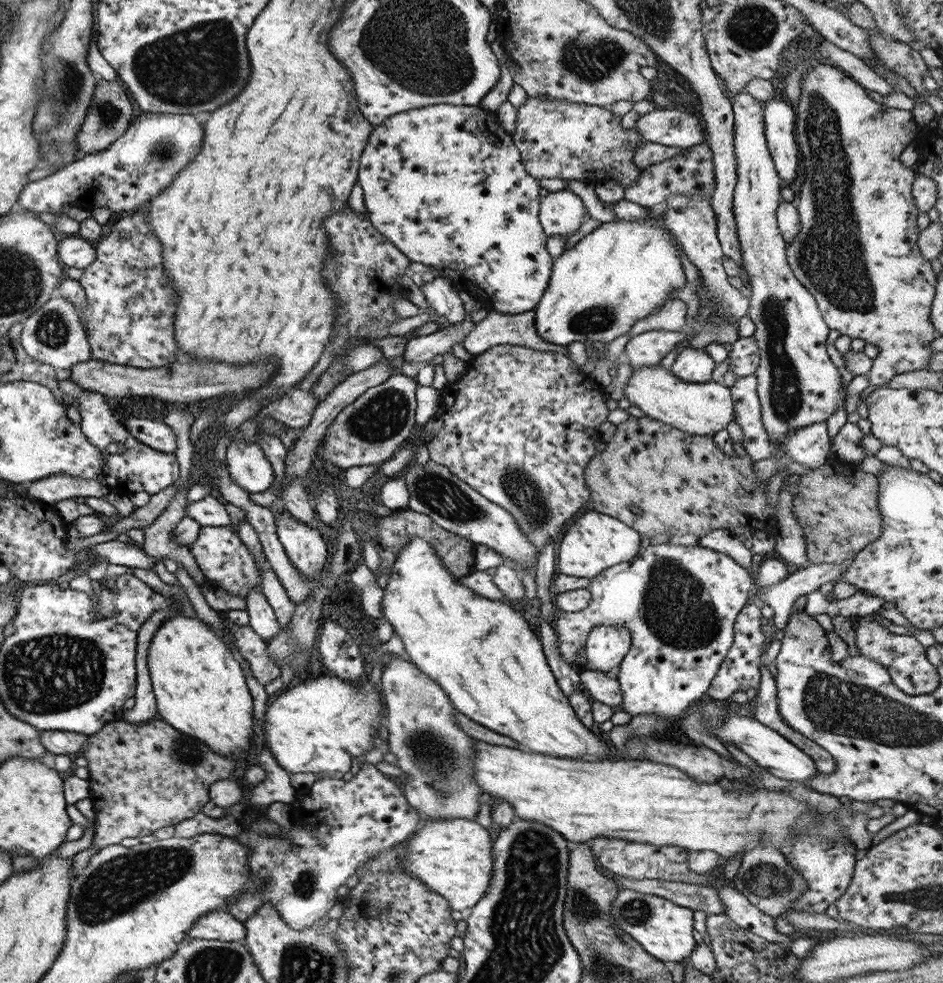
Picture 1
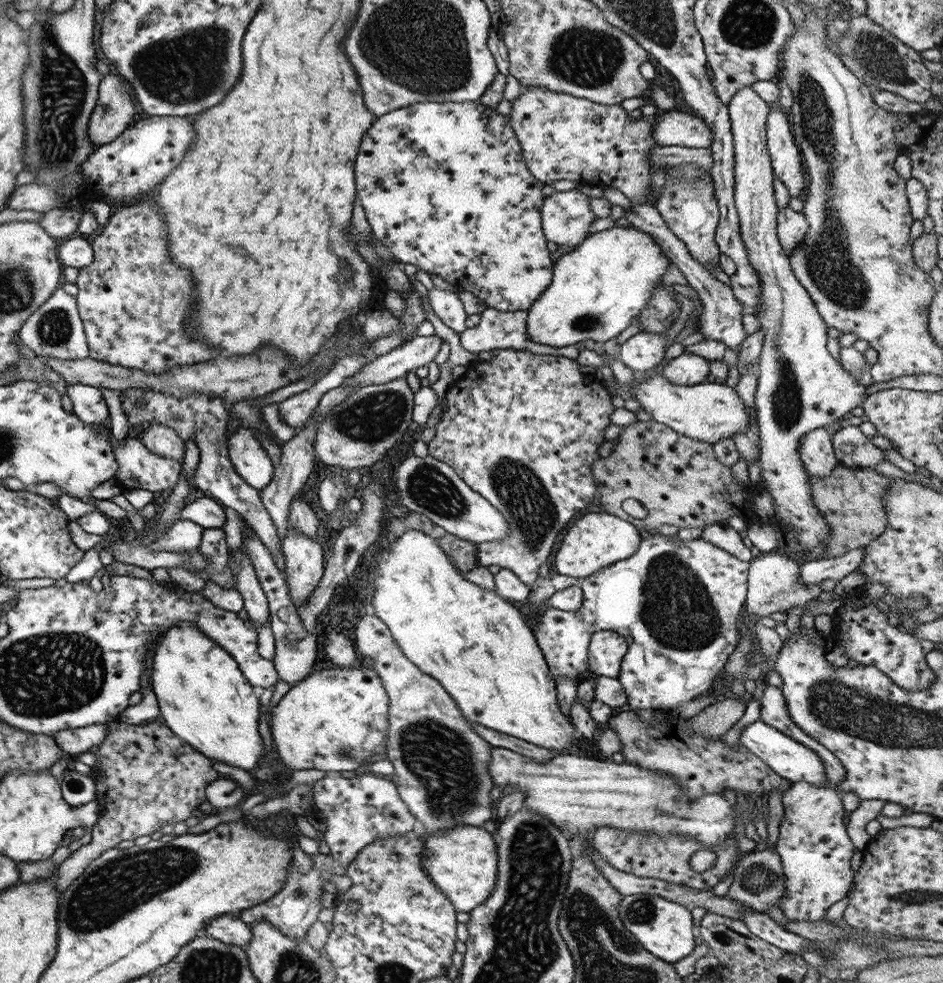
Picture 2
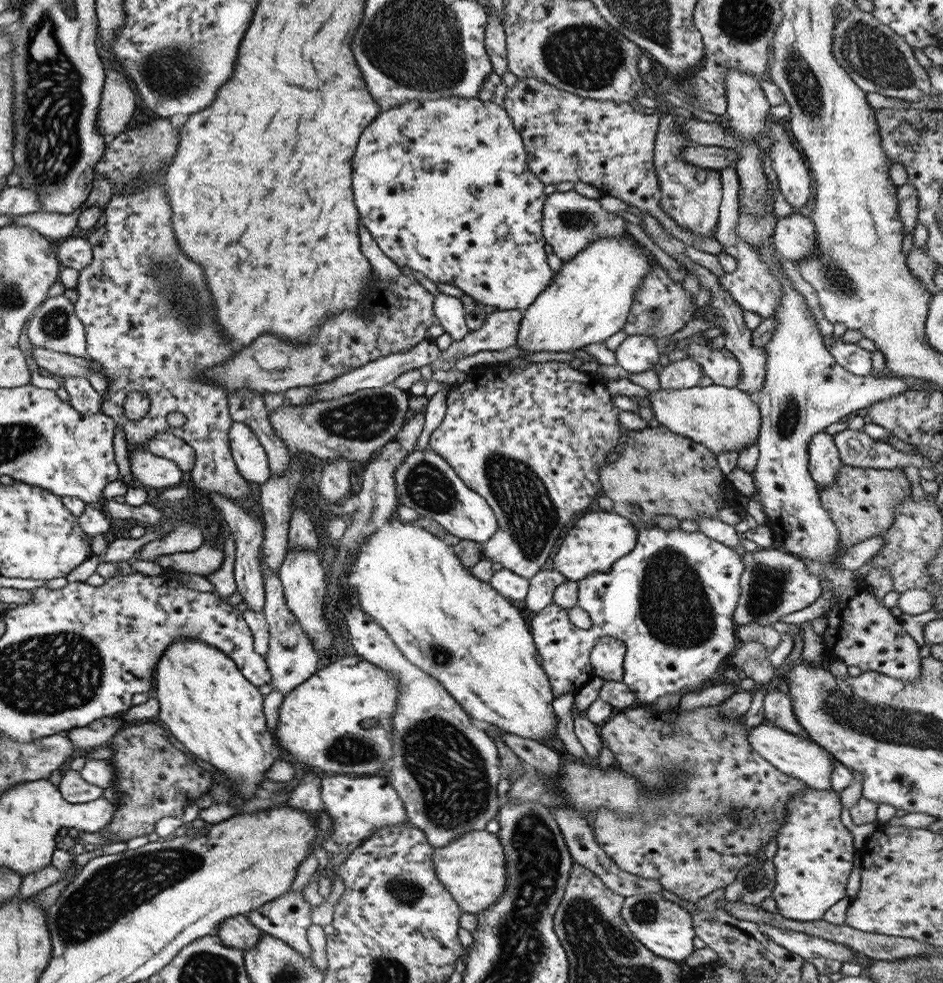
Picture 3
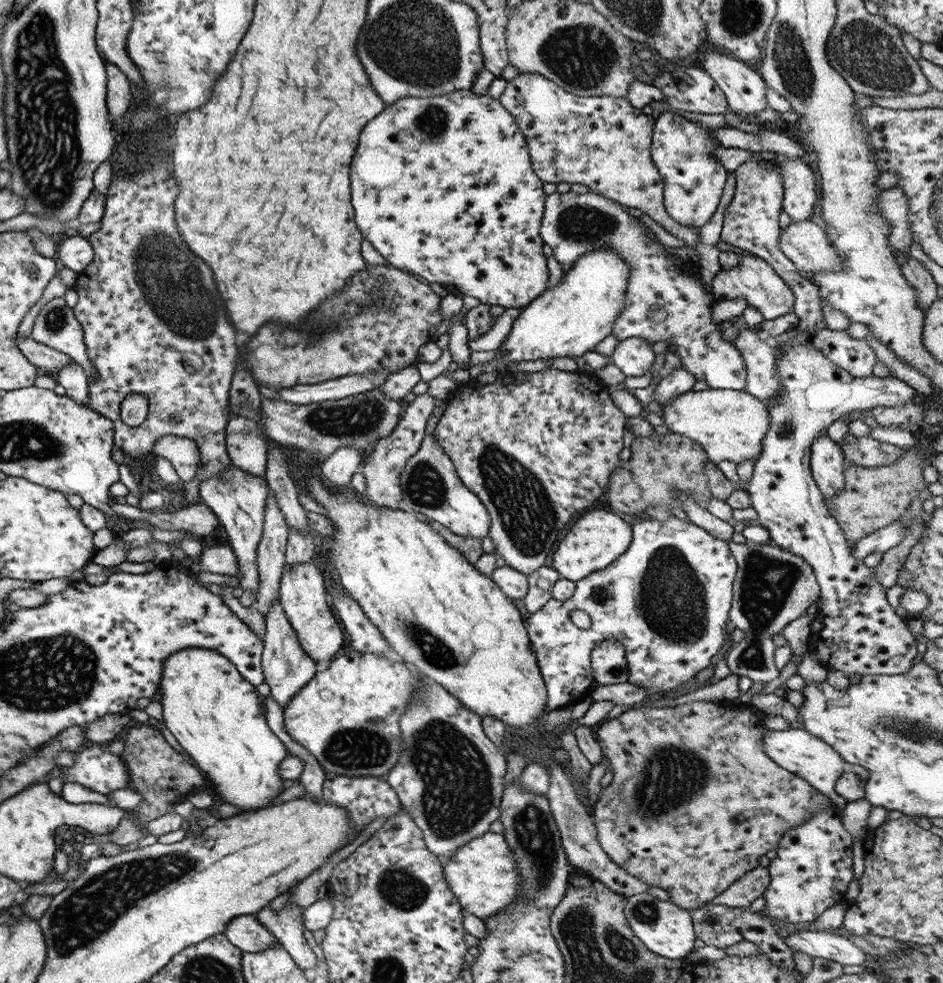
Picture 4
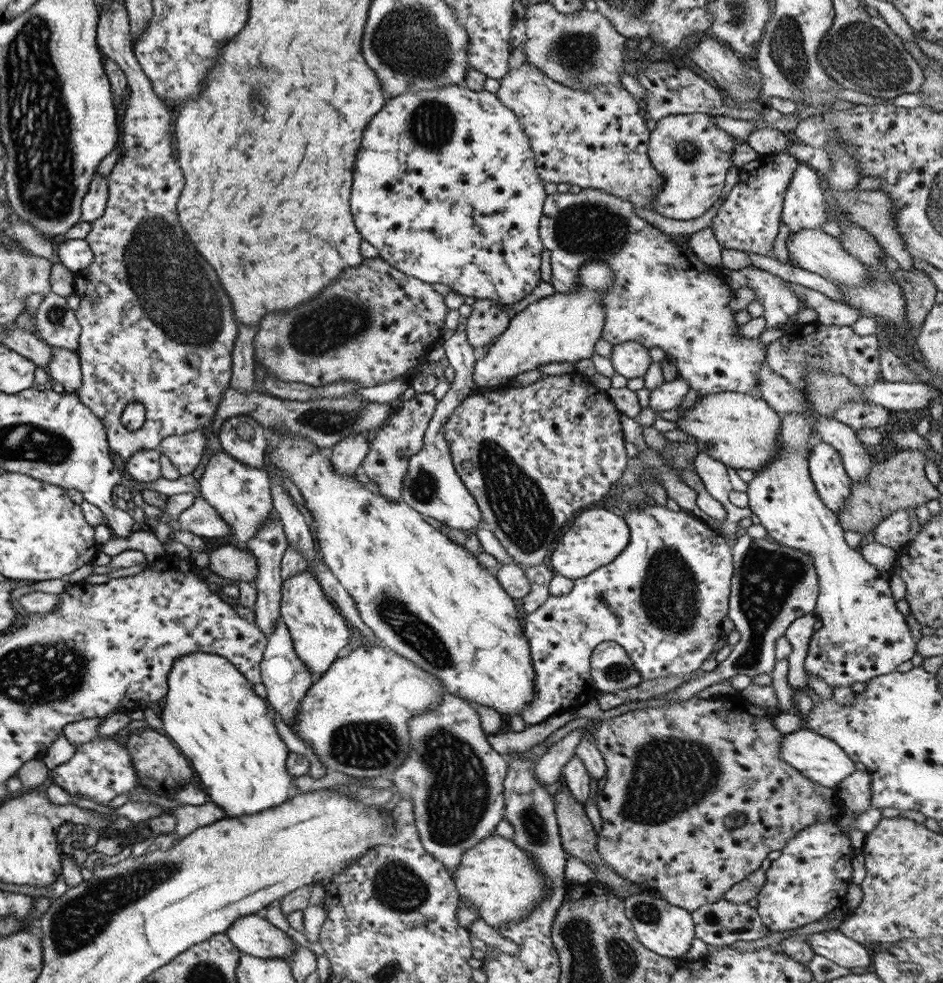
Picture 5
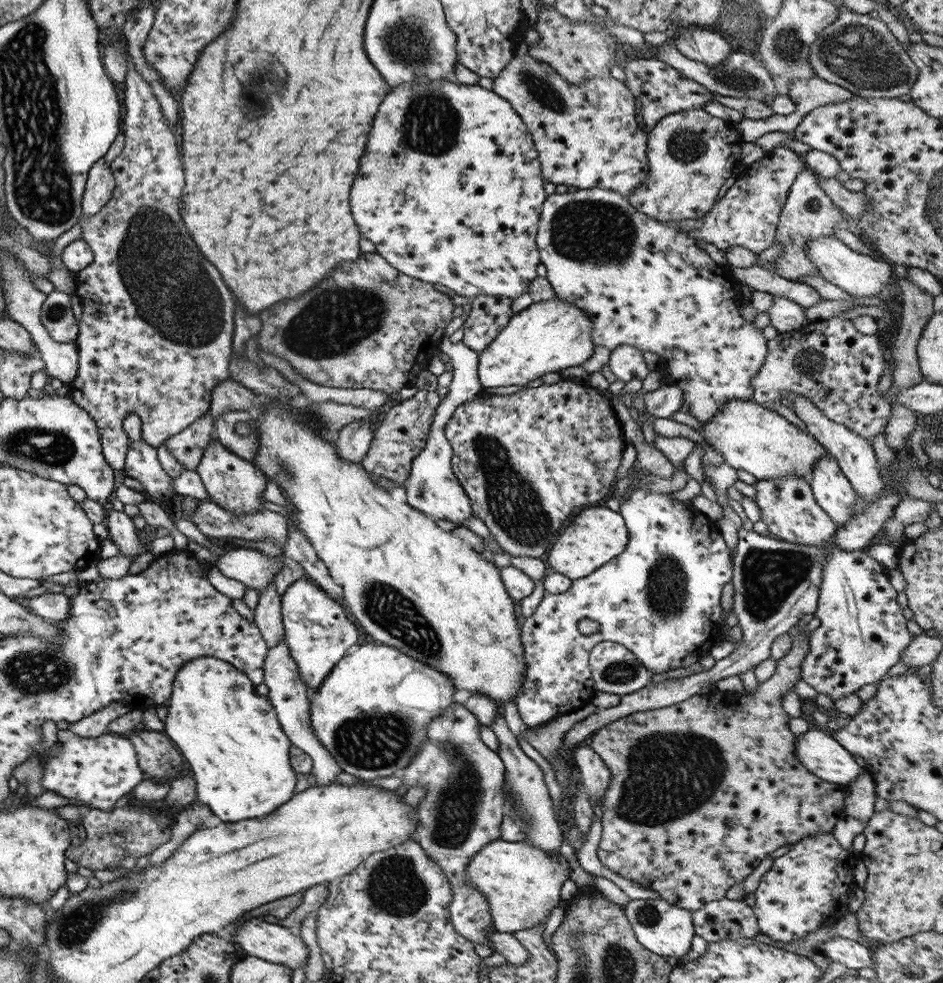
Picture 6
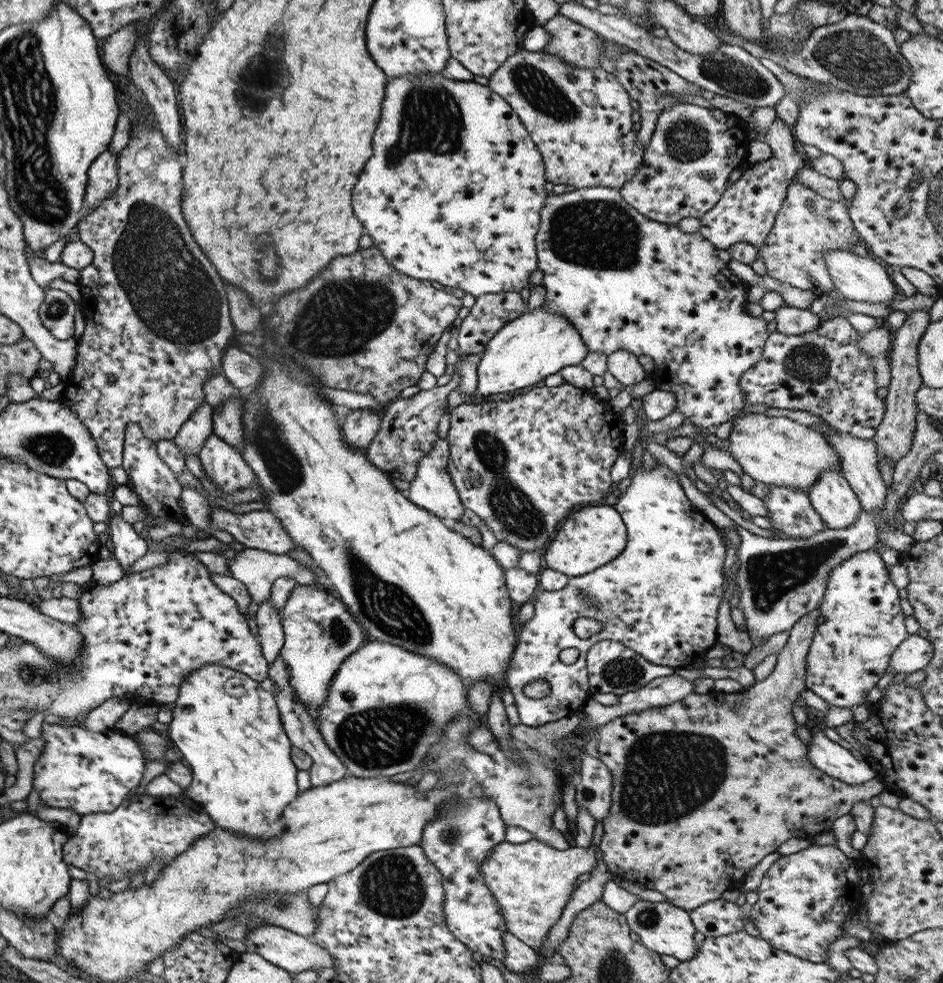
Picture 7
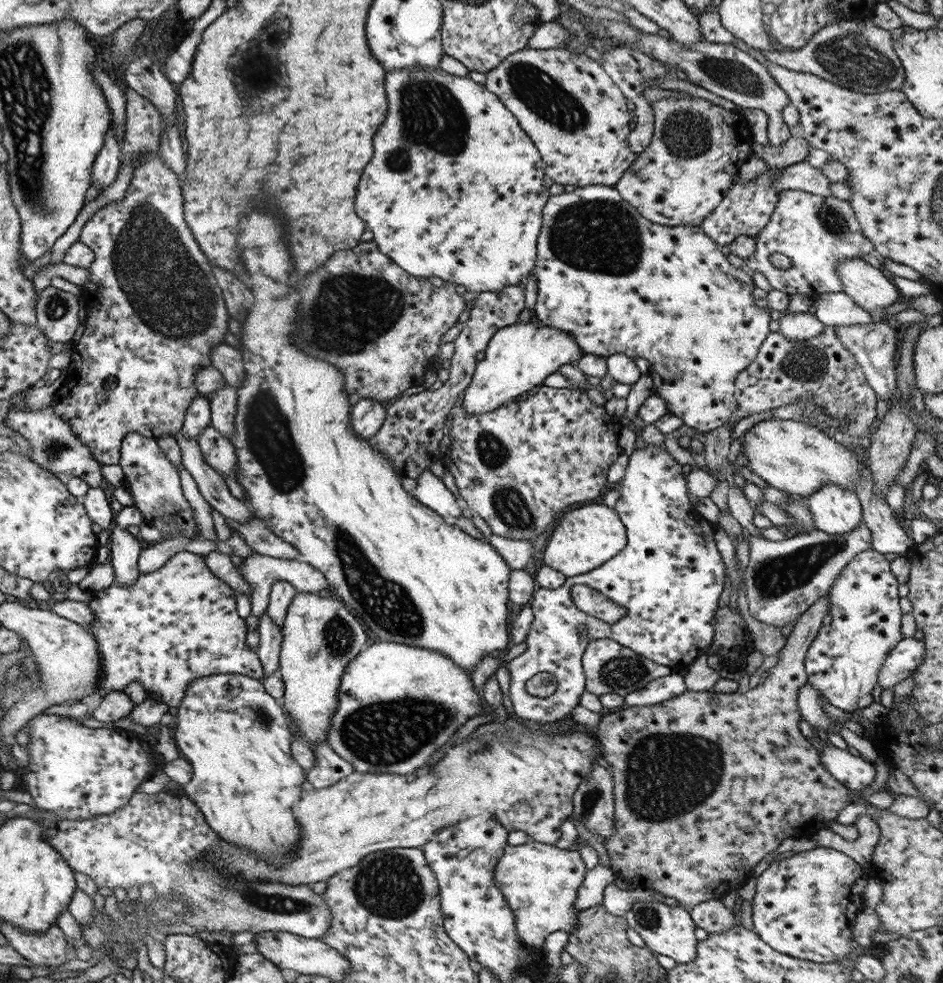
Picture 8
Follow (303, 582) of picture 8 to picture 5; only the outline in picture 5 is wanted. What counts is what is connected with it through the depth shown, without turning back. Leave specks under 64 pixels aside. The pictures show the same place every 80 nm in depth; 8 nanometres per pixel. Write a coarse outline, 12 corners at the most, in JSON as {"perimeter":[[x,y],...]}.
{"perimeter":[[224,545],[208,555],[217,576],[253,584],[258,570],[247,549]]}

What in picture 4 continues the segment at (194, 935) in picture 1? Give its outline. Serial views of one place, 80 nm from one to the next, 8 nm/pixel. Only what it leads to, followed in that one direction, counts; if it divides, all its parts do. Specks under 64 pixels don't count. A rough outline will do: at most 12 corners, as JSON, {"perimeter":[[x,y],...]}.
{"perimeter":[[254,915],[236,916],[222,934],[243,953],[280,945]]}

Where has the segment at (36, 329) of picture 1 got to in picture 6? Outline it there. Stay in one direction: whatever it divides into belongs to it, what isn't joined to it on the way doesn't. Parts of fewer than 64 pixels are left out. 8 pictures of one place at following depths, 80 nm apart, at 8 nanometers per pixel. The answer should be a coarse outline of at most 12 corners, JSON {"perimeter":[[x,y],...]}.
{"perimeter":[[48,292],[38,317],[49,338],[68,343],[78,325],[70,295]]}

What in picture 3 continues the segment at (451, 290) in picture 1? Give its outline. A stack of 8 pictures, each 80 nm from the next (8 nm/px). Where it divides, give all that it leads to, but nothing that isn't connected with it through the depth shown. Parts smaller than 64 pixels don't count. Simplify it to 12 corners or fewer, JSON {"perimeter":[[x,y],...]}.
{"perimeter":[[438,293],[437,324],[453,341],[468,331],[460,298]]}

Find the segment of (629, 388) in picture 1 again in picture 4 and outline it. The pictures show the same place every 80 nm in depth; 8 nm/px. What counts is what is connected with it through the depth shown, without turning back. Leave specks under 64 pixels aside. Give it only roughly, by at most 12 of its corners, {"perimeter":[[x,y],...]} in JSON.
{"perimeter":[[690,389],[660,407],[711,463],[755,462],[768,406],[747,392]]}

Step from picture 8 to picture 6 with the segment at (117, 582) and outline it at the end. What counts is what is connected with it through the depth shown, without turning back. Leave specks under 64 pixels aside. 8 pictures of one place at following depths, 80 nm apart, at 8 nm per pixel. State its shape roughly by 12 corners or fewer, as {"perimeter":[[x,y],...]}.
{"perimeter":[[108,509],[105,528],[119,553],[146,552],[123,512]]}

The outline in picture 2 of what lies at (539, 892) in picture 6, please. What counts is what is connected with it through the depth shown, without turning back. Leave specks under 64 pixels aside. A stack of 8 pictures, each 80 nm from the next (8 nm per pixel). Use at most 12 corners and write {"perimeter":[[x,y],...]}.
{"perimeter":[[482,826],[423,834],[422,871],[456,912],[495,890]]}

